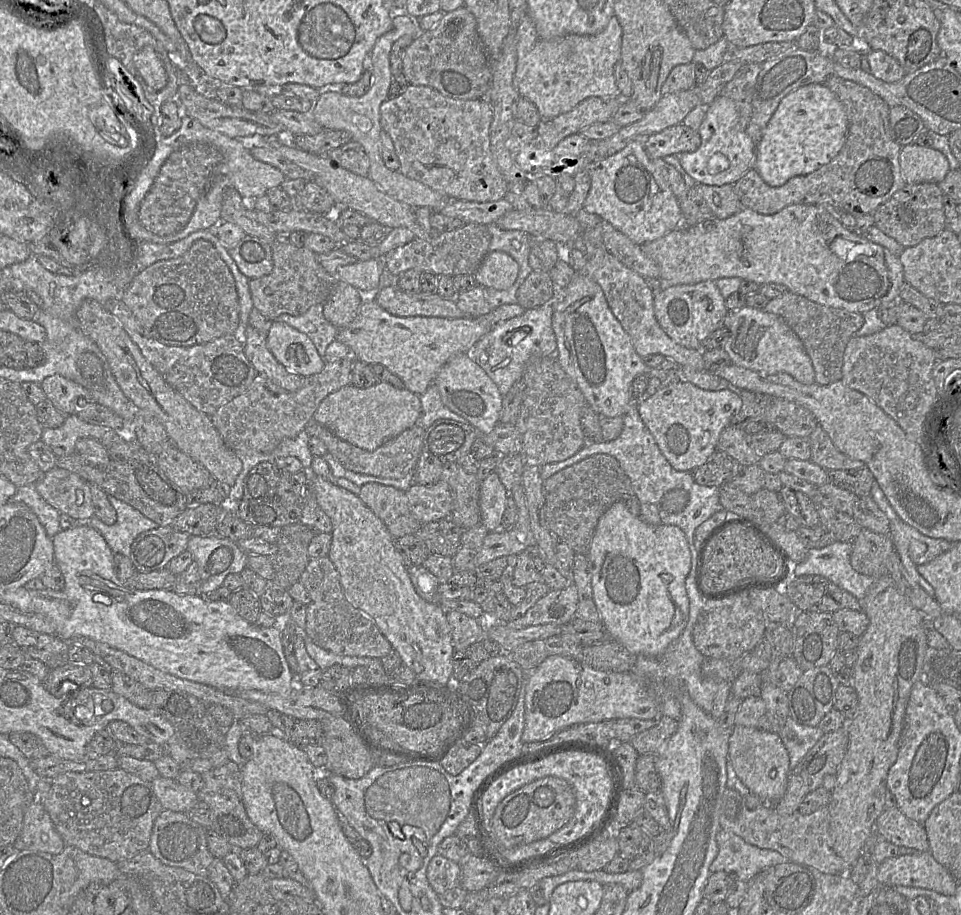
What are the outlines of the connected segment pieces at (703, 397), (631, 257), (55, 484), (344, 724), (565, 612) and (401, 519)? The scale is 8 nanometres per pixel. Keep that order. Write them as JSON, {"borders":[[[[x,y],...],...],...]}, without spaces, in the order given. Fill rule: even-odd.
{"borders":[[[[685,379],[663,383],[654,395],[645,396],[638,404],[642,421],[667,461],[675,470],[688,472],[703,465],[717,450],[720,434],[741,407],[739,394],[731,390],[703,390]]],[[[602,221],[602,237],[608,252],[643,278],[660,279],[659,266],[634,243],[608,221]]],[[[55,467],[35,484],[40,496],[59,513],[81,521],[94,516],[90,484],[79,475]]],[[[343,716],[340,718],[329,718],[320,722],[323,728],[323,737],[320,745],[324,748],[327,755],[325,771],[348,779],[364,777],[375,766],[373,753],[365,747],[350,724]]],[[[570,584],[564,589],[550,590],[522,617],[510,620],[506,625],[514,629],[544,624],[564,626],[575,617],[577,607],[578,591]]],[[[371,482],[361,487],[358,497],[386,525],[394,539],[414,535],[422,525],[411,513],[405,492],[399,489]]]]}

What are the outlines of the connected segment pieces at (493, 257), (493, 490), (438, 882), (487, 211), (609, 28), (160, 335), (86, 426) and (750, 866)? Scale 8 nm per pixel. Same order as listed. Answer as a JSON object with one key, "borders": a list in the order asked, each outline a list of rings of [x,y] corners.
{"borders":[[[[503,251],[489,252],[474,276],[478,285],[497,290],[506,290],[516,281],[519,264],[508,253]]],[[[491,472],[480,484],[480,518],[489,532],[501,528],[509,492],[497,473]]],[[[436,855],[429,863],[427,878],[430,886],[438,894],[460,886],[461,864]]],[[[506,198],[491,202],[450,200],[439,212],[448,217],[458,218],[464,223],[488,225],[495,224],[512,209],[512,204]]],[[[525,15],[517,29],[514,86],[536,106],[542,120],[567,113],[590,97],[620,97],[614,66],[621,58],[621,41],[622,27],[615,15],[598,34],[567,34],[552,40],[540,39],[533,20]]],[[[206,240],[195,241],[180,257],[157,261],[142,270],[126,287],[122,301],[151,337],[168,346],[204,344],[236,333],[239,324],[239,303],[234,277],[213,244]]],[[[77,414],[66,416],[64,423],[58,428],[44,429],[41,441],[57,457],[65,457],[75,453],[76,442],[81,438],[94,438],[104,446],[124,441],[116,430],[87,423]]],[[[720,829],[716,840],[718,854],[709,867],[711,873],[734,872],[738,880],[748,882],[767,868],[789,861],[779,852],[751,845],[729,830]]]]}

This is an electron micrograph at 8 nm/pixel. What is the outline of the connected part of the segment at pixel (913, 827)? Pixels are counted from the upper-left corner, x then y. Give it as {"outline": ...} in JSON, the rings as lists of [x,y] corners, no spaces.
{"outline":[[[899,808],[885,809],[875,823],[878,836],[898,847],[928,852],[929,842],[924,826],[908,818]]]}

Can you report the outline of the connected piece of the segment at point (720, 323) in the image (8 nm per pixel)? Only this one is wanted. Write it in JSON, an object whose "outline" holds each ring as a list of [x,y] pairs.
{"outline":[[[715,281],[666,287],[654,296],[654,312],[658,323],[676,343],[688,349],[701,349],[703,341],[715,330],[725,326],[728,309]]]}

